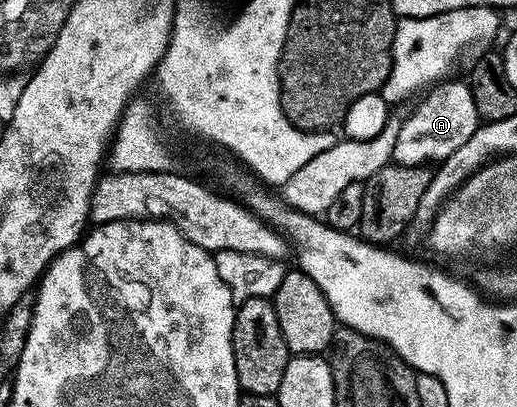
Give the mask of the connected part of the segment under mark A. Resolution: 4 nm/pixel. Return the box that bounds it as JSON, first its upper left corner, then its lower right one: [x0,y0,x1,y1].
[392,80,480,166]

